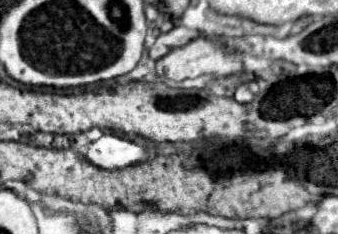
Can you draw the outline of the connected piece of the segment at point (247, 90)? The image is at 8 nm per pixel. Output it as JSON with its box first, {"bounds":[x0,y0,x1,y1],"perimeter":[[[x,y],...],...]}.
{"bounds":[235,81,257,103],"perimeter":[[[247,81],[247,83],[241,83],[237,89],[235,89],[235,99],[239,103],[249,103],[253,101],[253,97],[257,95],[257,81]]]}

